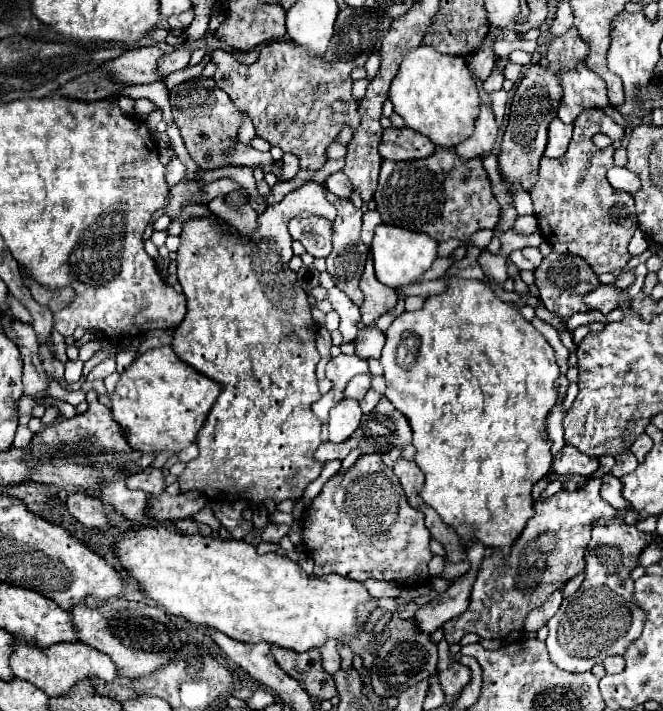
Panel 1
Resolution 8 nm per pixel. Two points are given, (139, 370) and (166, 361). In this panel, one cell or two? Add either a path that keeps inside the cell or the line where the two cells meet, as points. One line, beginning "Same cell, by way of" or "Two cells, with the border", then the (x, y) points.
Same cell, by way of (144, 370)

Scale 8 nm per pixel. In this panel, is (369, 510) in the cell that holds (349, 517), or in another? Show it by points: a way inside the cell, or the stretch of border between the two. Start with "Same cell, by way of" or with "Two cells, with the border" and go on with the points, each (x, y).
Same cell, by way of (359, 511)

